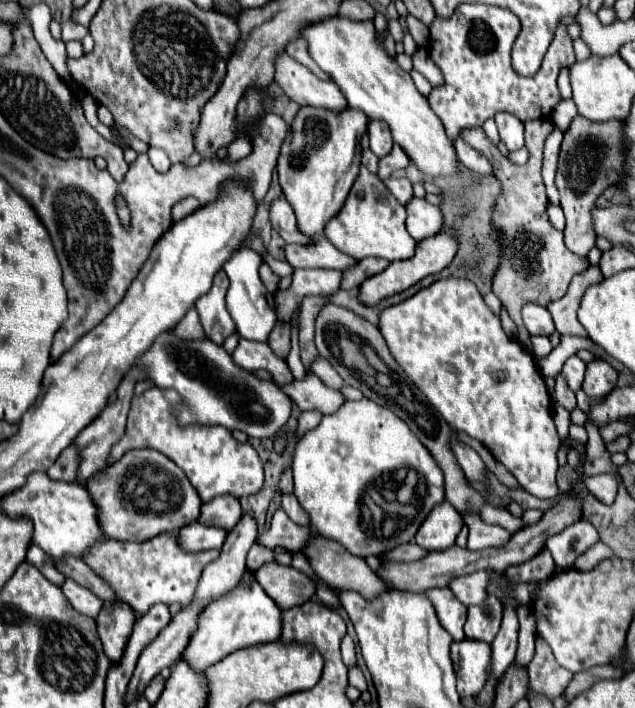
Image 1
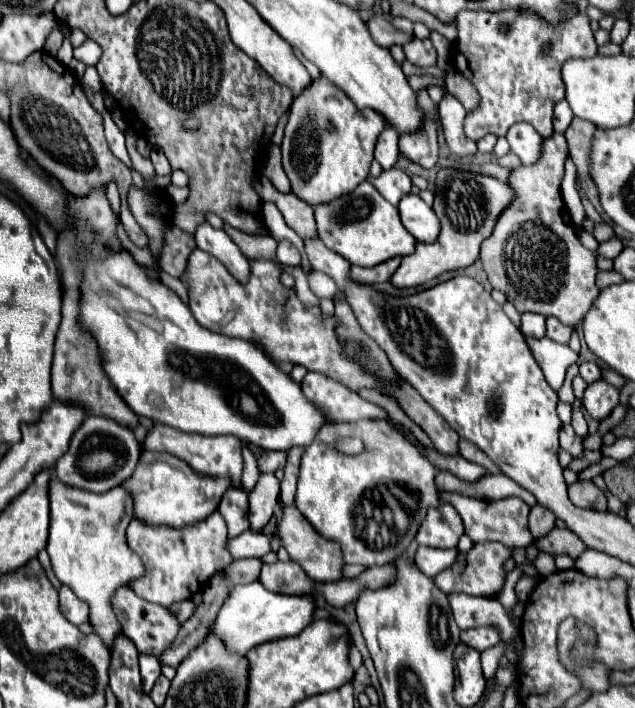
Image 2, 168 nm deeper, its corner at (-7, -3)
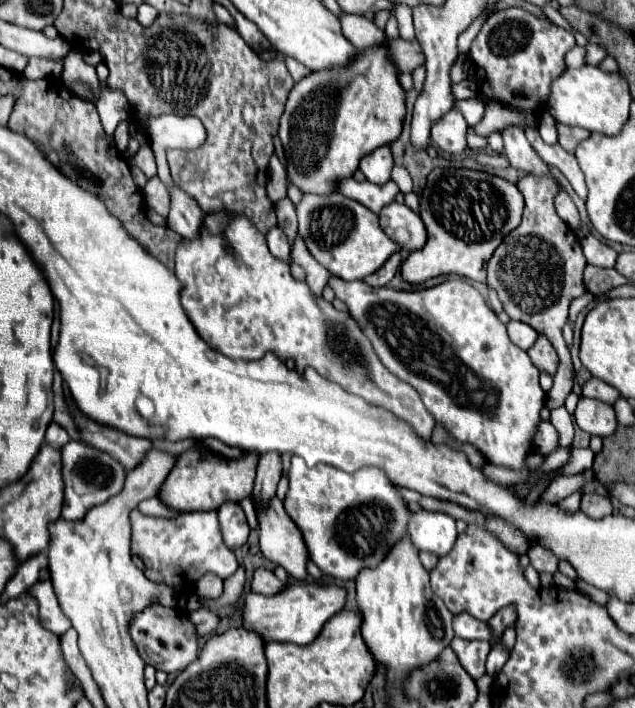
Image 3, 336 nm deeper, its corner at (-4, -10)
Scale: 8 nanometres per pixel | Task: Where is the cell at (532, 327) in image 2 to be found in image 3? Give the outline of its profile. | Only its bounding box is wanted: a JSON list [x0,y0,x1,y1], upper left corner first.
[507,321,539,351]

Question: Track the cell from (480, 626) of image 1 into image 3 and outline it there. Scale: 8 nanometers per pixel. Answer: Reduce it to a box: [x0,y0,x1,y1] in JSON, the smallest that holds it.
[451,637,491,679]

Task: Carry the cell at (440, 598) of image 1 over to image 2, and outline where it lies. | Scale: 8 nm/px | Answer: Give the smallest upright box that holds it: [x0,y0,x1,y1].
[448,594,520,668]

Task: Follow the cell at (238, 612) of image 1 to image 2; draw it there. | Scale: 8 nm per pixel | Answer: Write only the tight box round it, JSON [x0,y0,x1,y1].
[214,582,316,654]

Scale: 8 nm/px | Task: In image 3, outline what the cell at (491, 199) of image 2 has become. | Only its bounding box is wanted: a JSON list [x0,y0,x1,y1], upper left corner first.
[403,169,523,285]

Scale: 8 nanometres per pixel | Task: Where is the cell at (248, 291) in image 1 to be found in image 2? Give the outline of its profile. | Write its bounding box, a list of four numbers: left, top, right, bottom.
[194,222,248,282]

